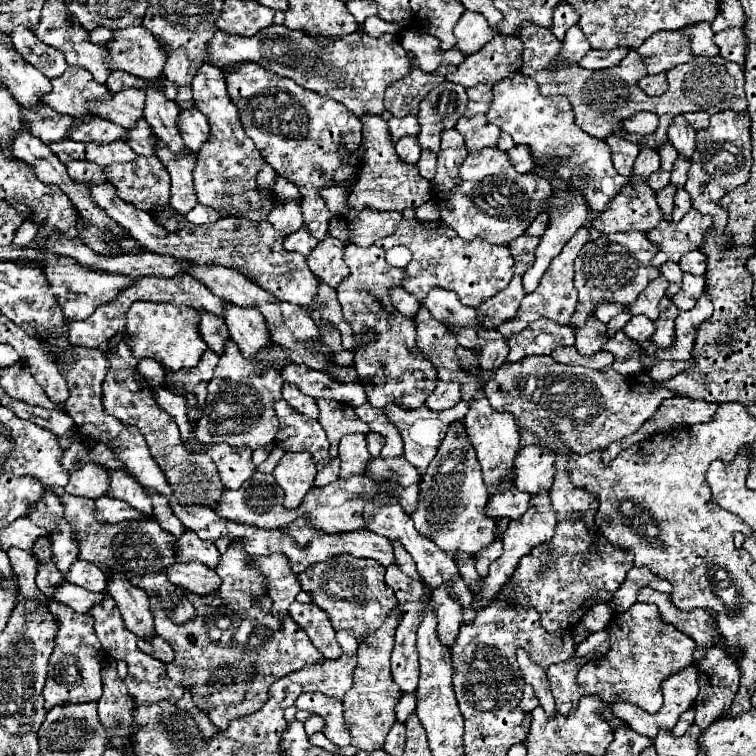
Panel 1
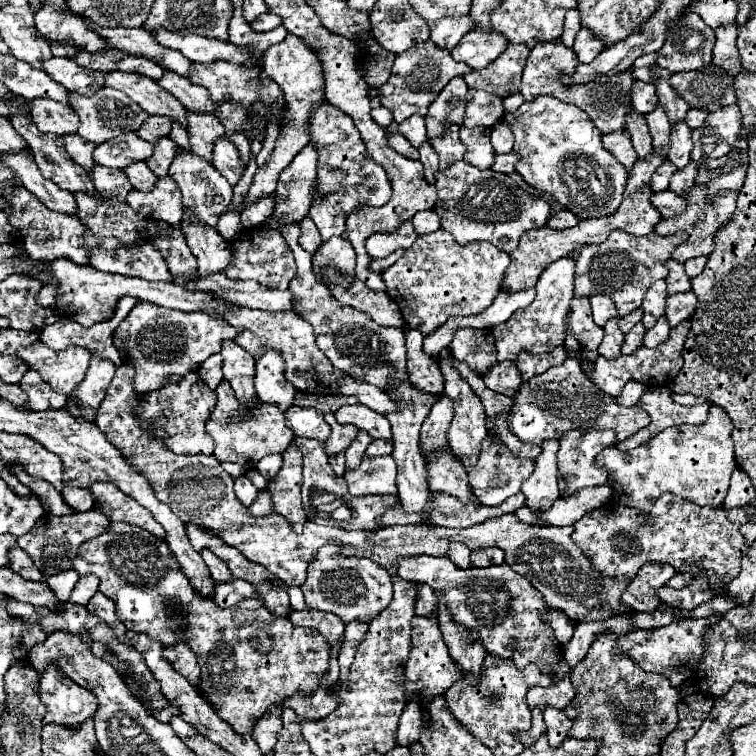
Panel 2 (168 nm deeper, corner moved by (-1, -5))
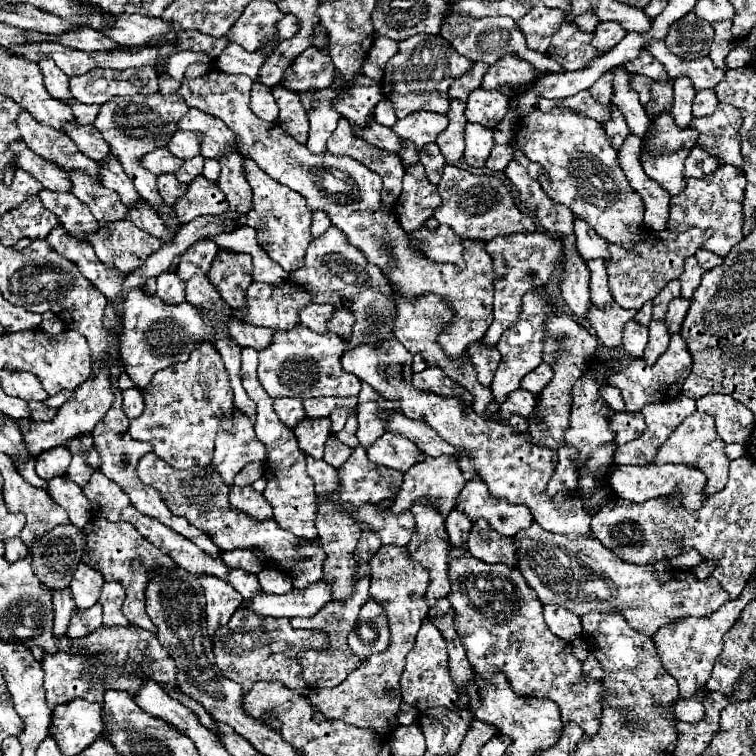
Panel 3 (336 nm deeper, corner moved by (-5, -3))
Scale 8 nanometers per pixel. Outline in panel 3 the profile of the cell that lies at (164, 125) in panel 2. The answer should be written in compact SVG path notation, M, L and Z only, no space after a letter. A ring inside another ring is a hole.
M176 131L172 135L172 139L168 141L166 149L180 159L196 157L198 155L198 137L194 137L194 133L190 133L190 131Z

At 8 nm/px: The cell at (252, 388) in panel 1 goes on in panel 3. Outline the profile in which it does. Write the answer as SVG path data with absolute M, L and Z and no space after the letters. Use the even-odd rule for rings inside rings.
M232 409L232 415L224 421L232 423L232 431L218 429L216 435L216 451L212 459L212 467L222 473L224 481L232 485L234 475L252 461L266 459L266 445L256 437L250 417L240 409Z

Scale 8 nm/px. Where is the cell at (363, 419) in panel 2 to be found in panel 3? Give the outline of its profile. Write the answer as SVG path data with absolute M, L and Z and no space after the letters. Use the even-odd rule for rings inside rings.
M336 409L336 411L332 411L332 413L330 413L330 419L332 419L332 433L338 433L338 431L344 427L344 423L346 423L346 419L348 419L350 415L356 415L356 409L346 409L346 411Z

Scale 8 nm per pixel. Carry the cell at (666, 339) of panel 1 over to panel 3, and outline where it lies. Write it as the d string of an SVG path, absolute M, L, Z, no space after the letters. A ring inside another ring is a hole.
M652 321L650 323L650 341L646 345L646 351L642 355L642 359L648 365L654 365L656 359L668 349L668 341L670 341L670 333L664 321Z

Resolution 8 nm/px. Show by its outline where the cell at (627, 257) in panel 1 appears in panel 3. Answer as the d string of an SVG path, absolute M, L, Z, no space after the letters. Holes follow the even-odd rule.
M688 227L682 233L670 233L666 229L654 231L646 239L638 235L632 249L622 247L620 243L608 243L610 257L604 259L604 265L608 269L608 283L614 301L624 309L642 309L642 305L646 301L652 301L668 281L680 277L684 269L684 259L694 255L708 237L710 229L704 231L700 227Z

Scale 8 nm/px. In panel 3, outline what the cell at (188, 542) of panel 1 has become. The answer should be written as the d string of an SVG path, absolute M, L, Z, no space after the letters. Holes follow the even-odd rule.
M230 569L226 581L228 581L238 593L242 593L244 599L246 599L246 597L252 597L252 595L260 589L260 583L258 583L256 575L246 573L244 569Z

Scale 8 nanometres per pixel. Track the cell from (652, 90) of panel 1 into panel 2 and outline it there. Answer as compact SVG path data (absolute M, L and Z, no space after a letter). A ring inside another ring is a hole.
M634 81L634 87L630 91L630 99L634 103L634 109L640 113L650 113L658 105L656 85L654 83L642 83Z

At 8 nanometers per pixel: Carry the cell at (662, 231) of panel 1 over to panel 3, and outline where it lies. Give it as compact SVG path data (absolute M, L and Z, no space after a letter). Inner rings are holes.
M730 165L718 167L714 173L700 177L700 179L686 179L686 187L672 197L670 201L670 217L666 223L668 231L684 231L690 225L712 229L712 237L702 245L702 249L712 251L720 257L726 257L726 253L742 241L742 225L744 225L744 213L742 213L742 201L744 201L744 189L746 179L742 173L734 171Z

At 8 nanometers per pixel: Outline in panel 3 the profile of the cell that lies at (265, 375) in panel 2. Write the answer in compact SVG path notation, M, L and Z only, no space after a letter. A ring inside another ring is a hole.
M274 397L274 411L280 417L280 421L292 429L306 415L304 407L302 407L302 399L294 399L294 397Z

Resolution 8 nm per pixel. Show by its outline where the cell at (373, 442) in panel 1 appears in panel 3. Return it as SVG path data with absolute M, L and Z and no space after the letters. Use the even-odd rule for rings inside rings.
M384 433L376 441L376 445L368 449L368 457L372 463L386 465L404 473L410 465L414 465L414 461L418 461L418 457L422 457L422 453L410 439L402 435Z

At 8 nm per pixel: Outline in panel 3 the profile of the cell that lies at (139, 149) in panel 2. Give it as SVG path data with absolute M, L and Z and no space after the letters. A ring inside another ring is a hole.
M166 147L154 149L146 155L140 157L140 165L144 169L148 169L150 173L158 175L158 173L174 173L174 169L178 169L178 165L182 165L182 159L174 157Z

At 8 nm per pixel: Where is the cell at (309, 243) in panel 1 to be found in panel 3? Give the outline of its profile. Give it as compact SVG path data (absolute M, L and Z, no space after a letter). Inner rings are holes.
M314 211L314 215L312 215L312 237L318 239L320 235L324 235L324 231L330 225L332 223L330 223L330 219L328 219L328 215L324 211Z

